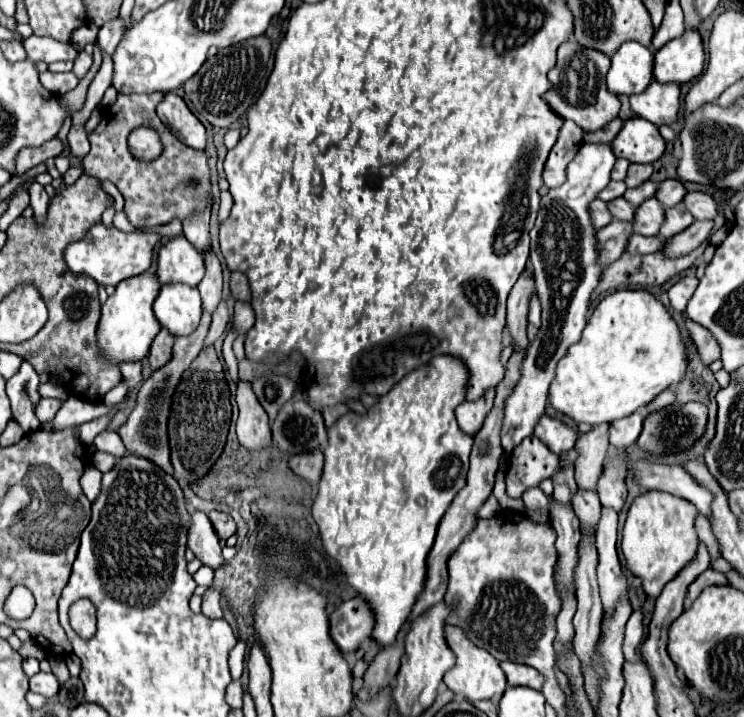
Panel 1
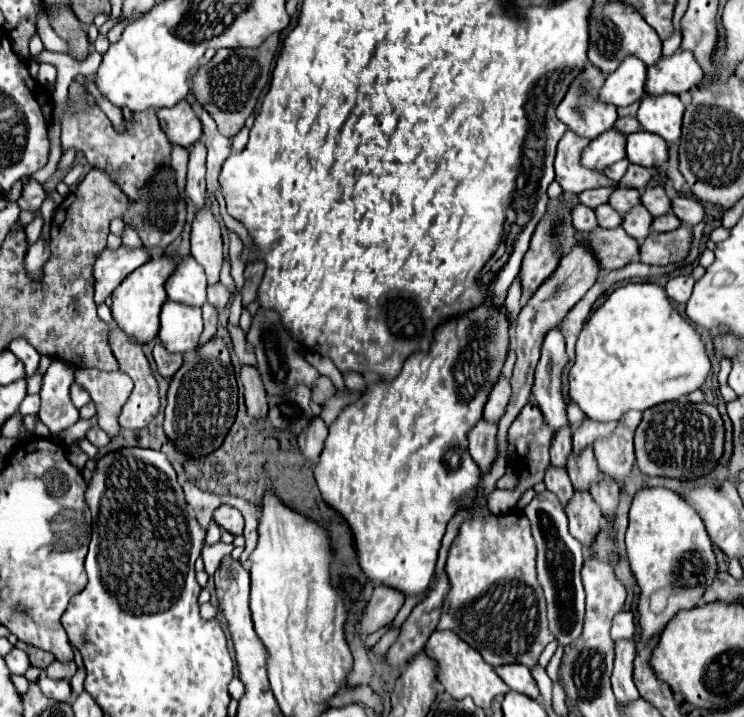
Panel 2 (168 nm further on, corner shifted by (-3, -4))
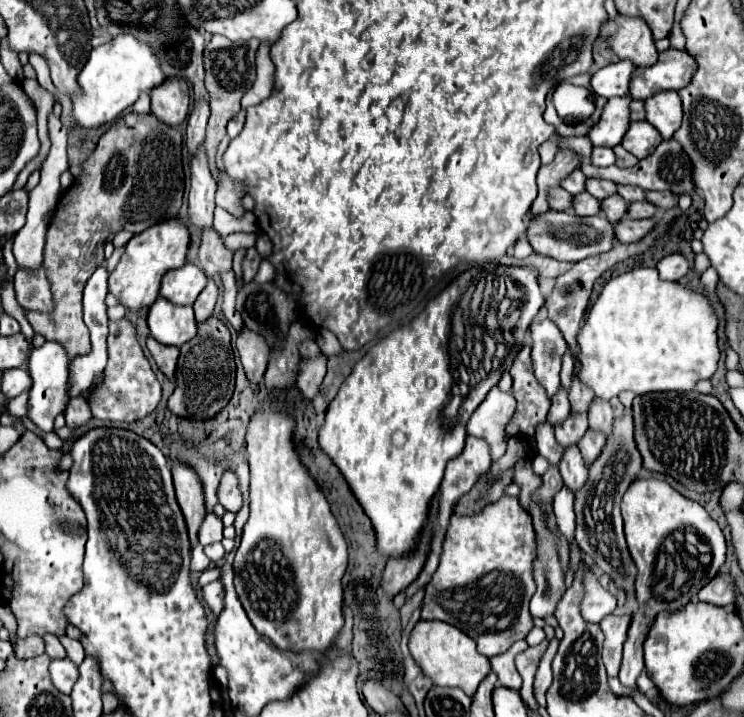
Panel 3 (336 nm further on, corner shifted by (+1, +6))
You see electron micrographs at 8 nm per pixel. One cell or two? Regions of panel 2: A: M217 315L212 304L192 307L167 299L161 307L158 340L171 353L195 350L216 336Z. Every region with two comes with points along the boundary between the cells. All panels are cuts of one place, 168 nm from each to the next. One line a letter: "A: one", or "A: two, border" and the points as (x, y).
A: two, border (200, 306), (203, 323), (198, 339), (200, 344)

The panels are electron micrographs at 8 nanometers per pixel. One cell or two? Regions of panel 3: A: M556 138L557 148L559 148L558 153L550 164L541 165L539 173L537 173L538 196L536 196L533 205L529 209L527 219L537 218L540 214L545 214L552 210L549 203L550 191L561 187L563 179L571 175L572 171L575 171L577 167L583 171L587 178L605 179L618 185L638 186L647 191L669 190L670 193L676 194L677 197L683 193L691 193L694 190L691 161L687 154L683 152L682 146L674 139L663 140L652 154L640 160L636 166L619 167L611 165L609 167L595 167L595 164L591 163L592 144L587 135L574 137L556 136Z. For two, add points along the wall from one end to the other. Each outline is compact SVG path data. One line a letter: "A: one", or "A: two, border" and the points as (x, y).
A: two, border (558, 151), (571, 151), (578, 160), (578, 167)

